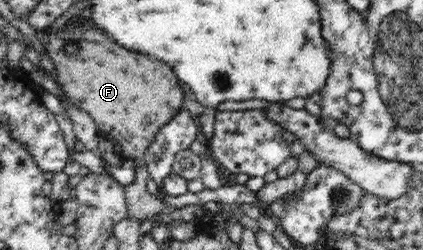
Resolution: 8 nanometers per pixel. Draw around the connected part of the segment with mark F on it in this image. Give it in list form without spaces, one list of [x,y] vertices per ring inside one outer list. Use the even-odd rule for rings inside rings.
[[[70,25],[68,29],[54,31],[46,49],[53,63],[55,77],[44,68],[34,69],[29,75],[34,86],[39,88],[41,81],[50,76],[70,103],[90,114],[103,137],[120,145],[125,162],[134,167],[134,181],[125,186],[127,215],[147,219],[154,213],[162,214],[166,204],[148,192],[148,180],[151,175],[145,164],[145,155],[160,128],[178,115],[186,97],[182,89],[174,87],[176,77],[172,69],[162,61],[150,61],[146,55],[122,49],[112,39],[92,27],[80,31],[72,29]],[[66,37],[76,39],[76,43],[80,45],[78,57],[64,55]]]

